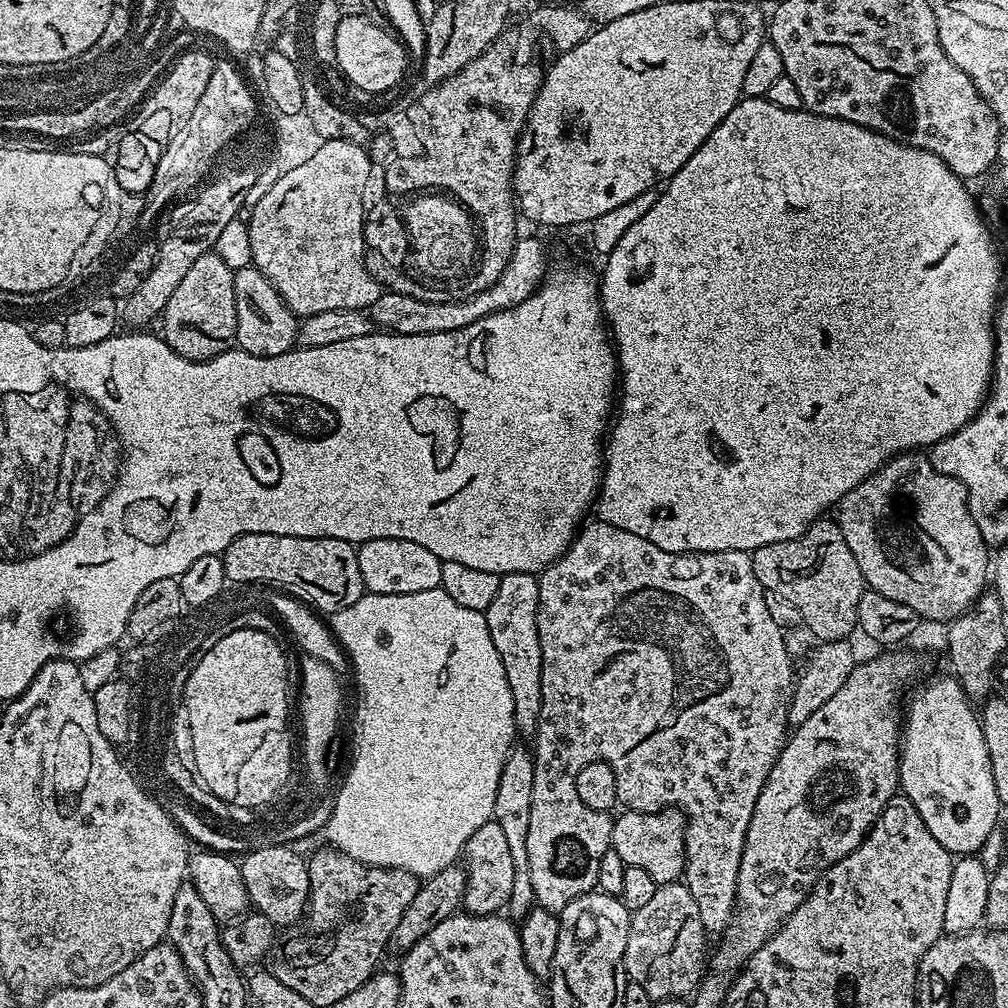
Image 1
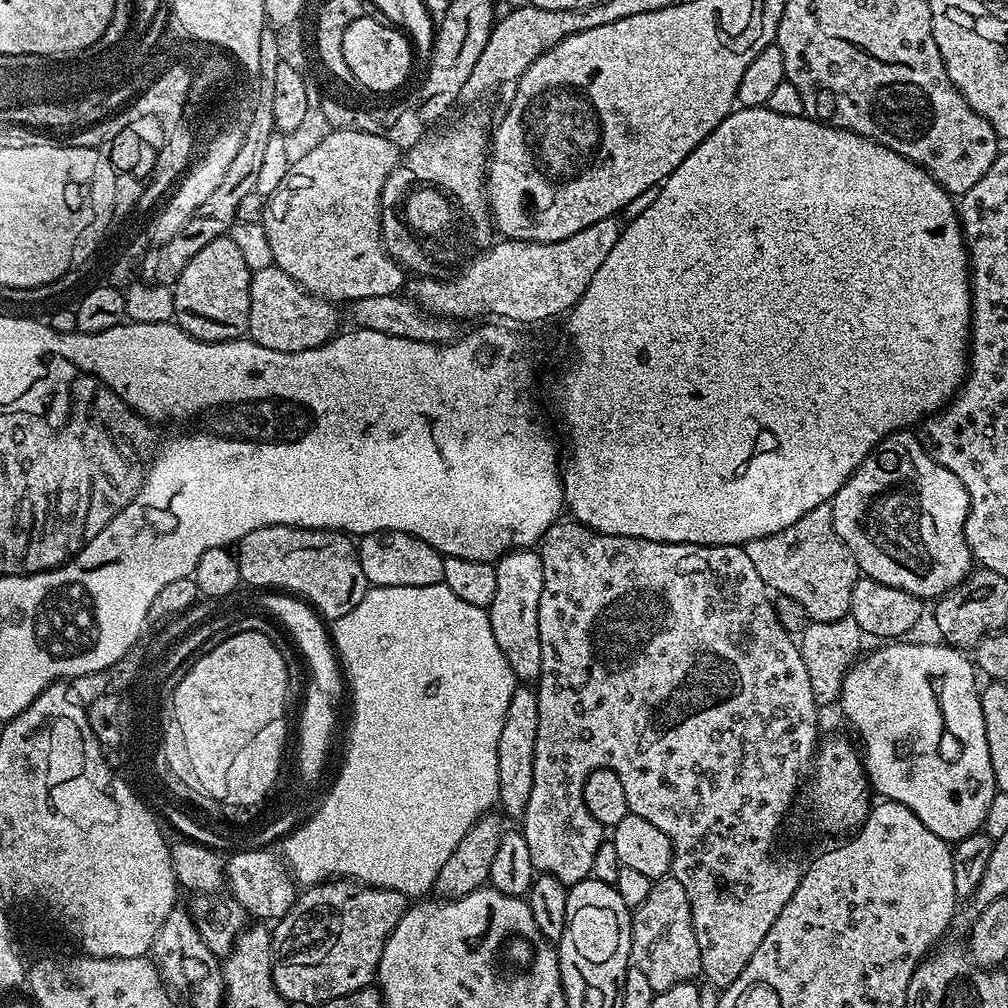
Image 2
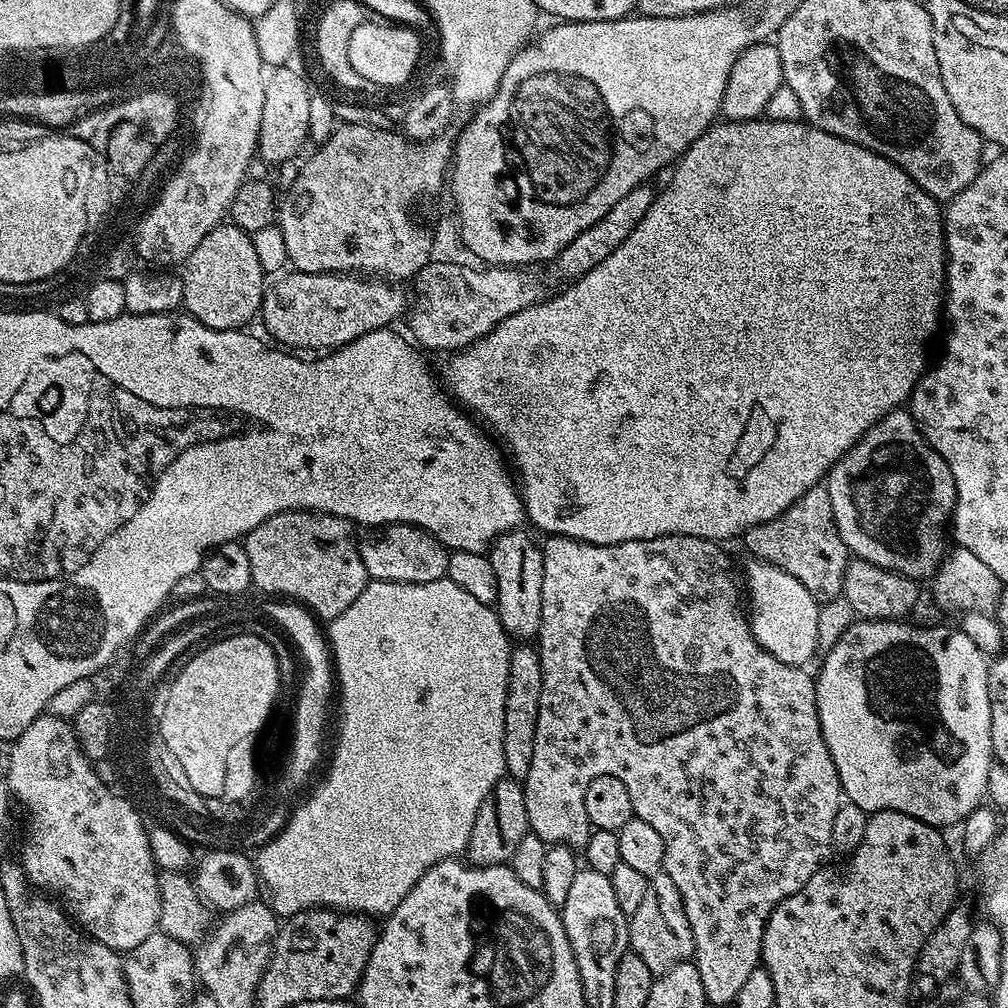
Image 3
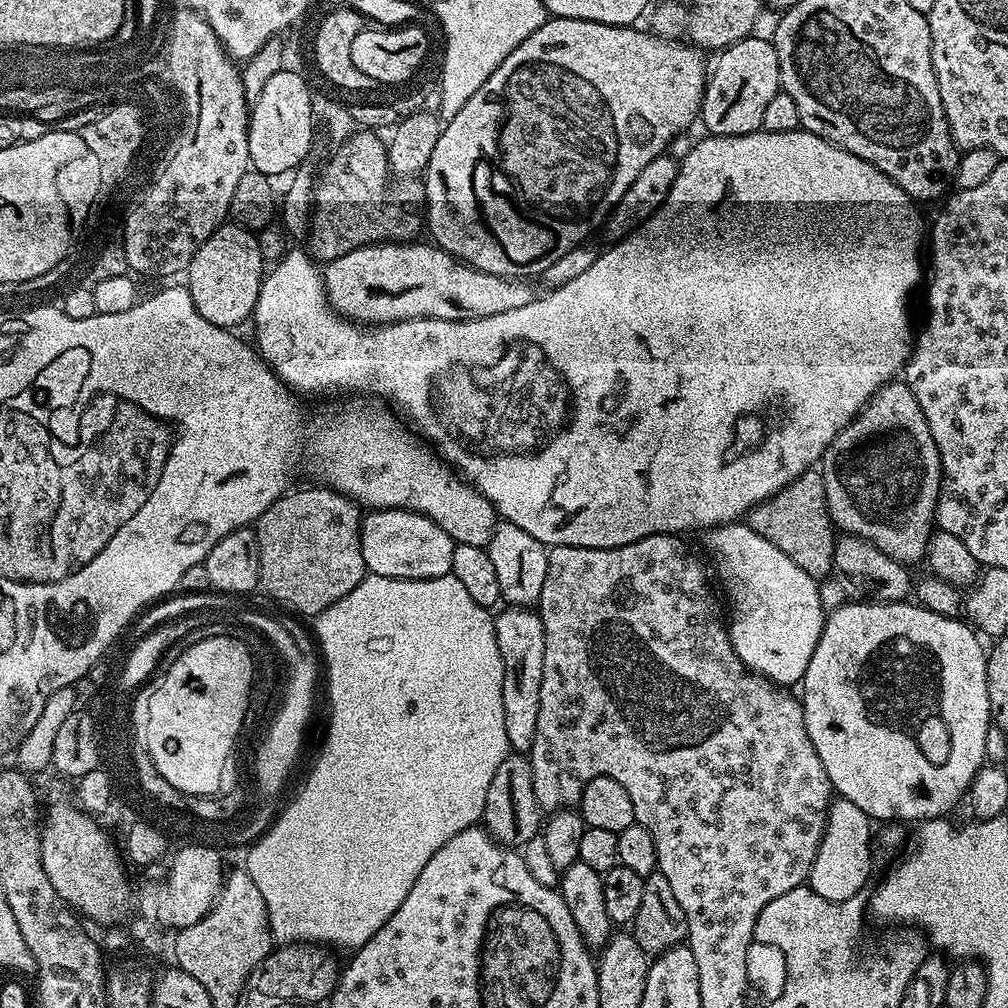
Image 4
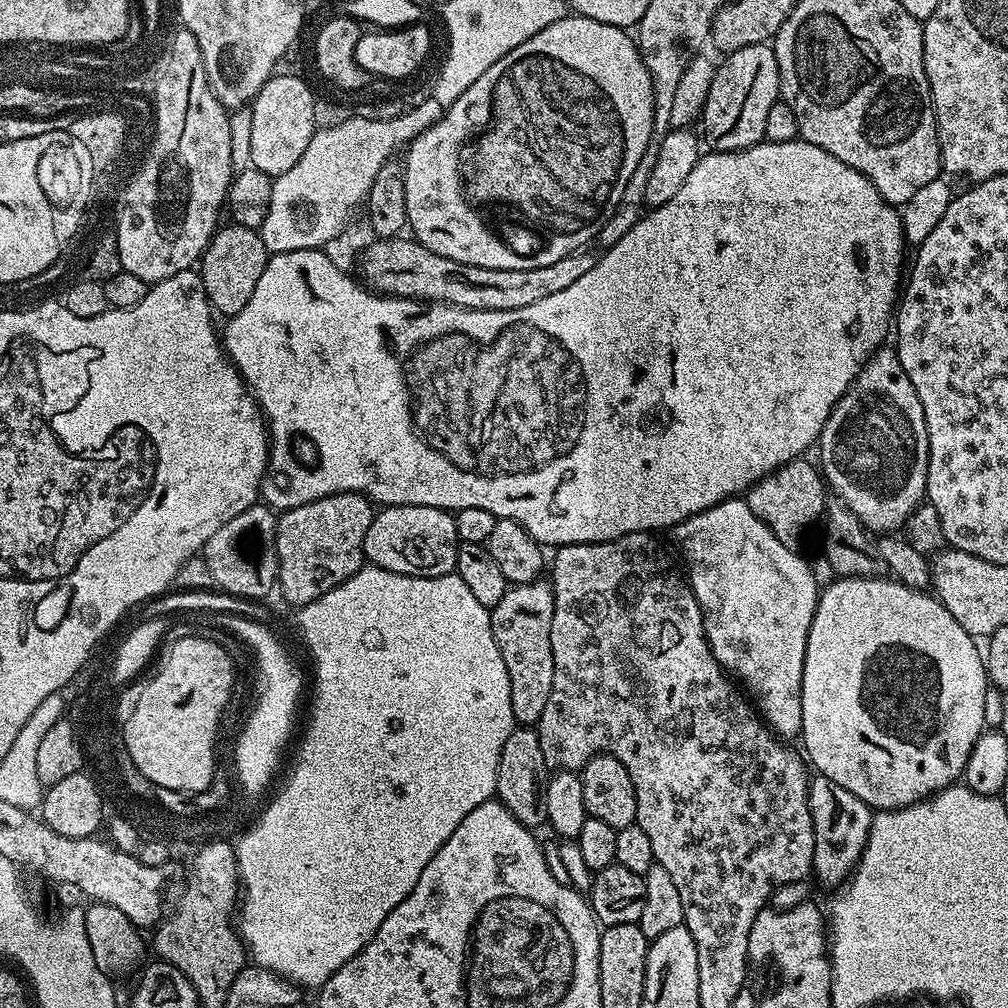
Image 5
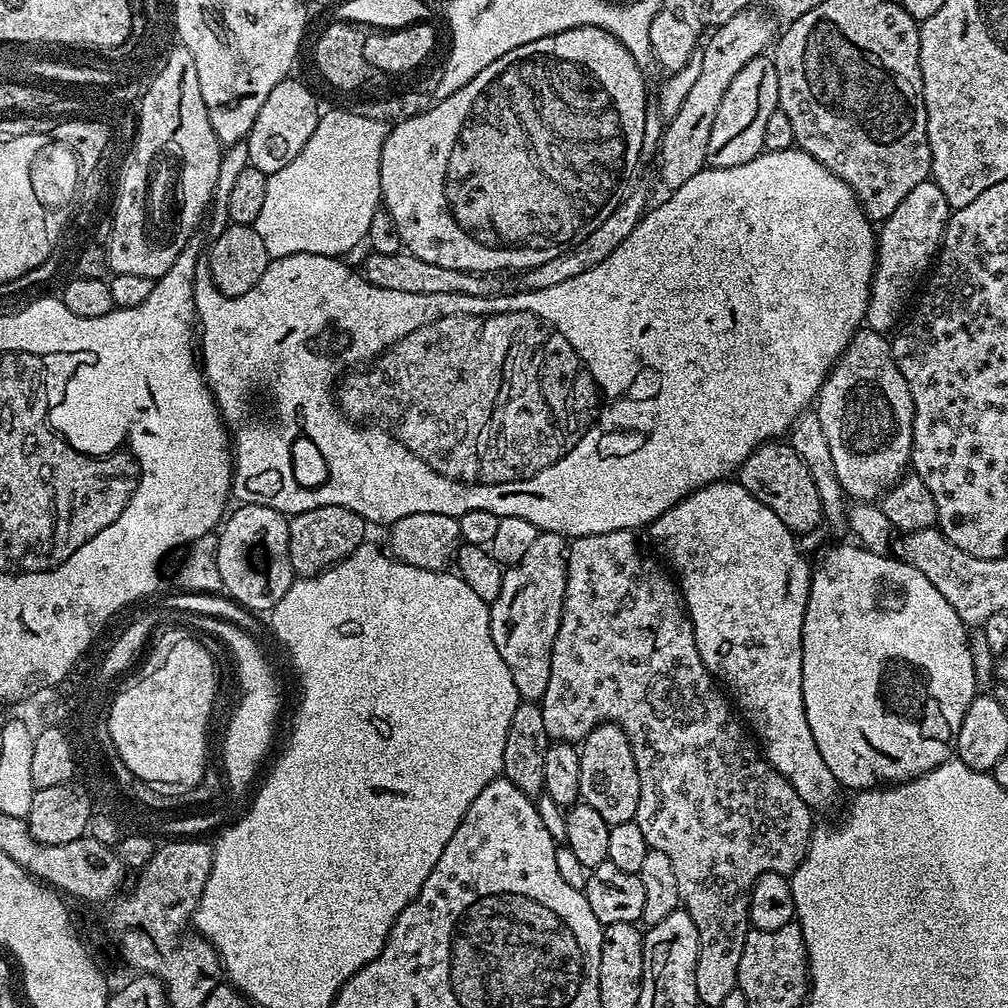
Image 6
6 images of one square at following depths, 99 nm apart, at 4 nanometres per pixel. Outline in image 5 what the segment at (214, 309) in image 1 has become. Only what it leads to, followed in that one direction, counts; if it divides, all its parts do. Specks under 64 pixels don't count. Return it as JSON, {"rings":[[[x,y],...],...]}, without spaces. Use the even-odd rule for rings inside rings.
{"rings":[[[228,222],[212,233],[212,241],[198,261],[198,271],[204,283],[203,295],[215,311],[217,308],[221,312],[221,317],[236,316],[250,302],[250,294],[254,294],[258,278],[262,278],[269,255],[257,229]]]}

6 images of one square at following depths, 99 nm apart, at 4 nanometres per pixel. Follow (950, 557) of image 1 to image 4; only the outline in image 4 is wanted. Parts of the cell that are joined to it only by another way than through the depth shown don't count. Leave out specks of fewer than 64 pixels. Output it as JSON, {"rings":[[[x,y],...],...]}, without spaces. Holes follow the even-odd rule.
{"rings":[[[883,384],[868,399],[860,415],[855,416],[824,451],[822,471],[828,513],[841,533],[878,546],[882,554],[890,554],[890,558],[899,564],[915,566],[927,557],[928,539],[934,531],[936,503],[940,497],[940,455],[930,434],[930,426],[922,414],[922,406],[918,406],[918,398],[914,398],[907,384]]]}

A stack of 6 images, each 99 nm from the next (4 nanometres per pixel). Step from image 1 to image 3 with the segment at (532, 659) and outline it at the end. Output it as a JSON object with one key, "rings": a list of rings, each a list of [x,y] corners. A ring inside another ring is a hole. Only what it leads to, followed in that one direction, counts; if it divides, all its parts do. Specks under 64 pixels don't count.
{"rings":[[[524,530],[507,532],[492,542],[487,557],[494,566],[494,578],[498,578],[498,598],[494,607],[505,632],[517,641],[531,641],[539,633],[542,622],[544,553],[541,545],[535,544]]]}

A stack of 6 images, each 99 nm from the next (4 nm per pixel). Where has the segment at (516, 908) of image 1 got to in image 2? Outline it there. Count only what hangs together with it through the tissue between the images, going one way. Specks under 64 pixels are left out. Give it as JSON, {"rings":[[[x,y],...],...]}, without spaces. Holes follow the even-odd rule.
{"rings":[[[517,686],[506,710],[506,722],[502,722],[502,735],[498,737],[498,804],[505,817],[523,817],[526,802],[530,802],[530,790],[534,790],[534,746],[537,738],[538,698],[531,687]]]}

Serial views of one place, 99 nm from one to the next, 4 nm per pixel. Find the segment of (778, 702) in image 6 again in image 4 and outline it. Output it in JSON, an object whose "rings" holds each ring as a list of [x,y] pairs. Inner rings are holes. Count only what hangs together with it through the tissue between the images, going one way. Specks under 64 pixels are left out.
{"rings":[[[733,522],[730,524],[721,524],[719,528],[709,528],[703,533],[704,548],[708,551],[708,556],[712,559],[712,564],[716,567],[716,576],[720,579],[720,584],[724,587],[724,596],[728,599],[728,604],[732,607],[732,621],[727,621],[728,637],[734,646],[734,650],[738,654],[738,658],[749,672],[756,673],[757,676],[763,676],[765,680],[776,686],[792,686],[788,684],[799,685],[806,674],[806,666],[810,666],[810,658],[814,654],[814,646],[818,646],[818,638],[824,629],[824,621],[826,619],[826,611],[822,602],[819,601],[819,583],[817,577],[806,574],[806,570],[801,570],[799,566],[794,566],[794,562],[790,562],[790,558],[786,558],[786,554],[782,554],[782,550],[778,550],[778,546],[774,546],[774,542],[766,542],[766,538],[762,538],[762,534],[754,534],[754,530],[747,522]],[[836,798],[828,805],[828,817],[824,819],[824,834],[820,837],[818,854],[808,871],[807,887],[826,902],[846,902],[861,895],[864,883],[872,870],[873,821],[854,802]]]}

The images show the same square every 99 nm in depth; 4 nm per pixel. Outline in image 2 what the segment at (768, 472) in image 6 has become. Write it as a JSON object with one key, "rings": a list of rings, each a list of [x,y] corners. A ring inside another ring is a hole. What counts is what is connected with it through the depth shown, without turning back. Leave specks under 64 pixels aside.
{"rings":[[[831,503],[819,504],[794,526],[786,526],[778,534],[751,540],[743,545],[746,558],[773,593],[781,592],[808,615],[809,621],[834,622],[851,613],[850,598],[862,573],[854,562],[854,554],[838,538],[832,521]]]}

